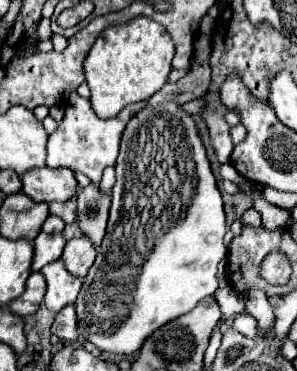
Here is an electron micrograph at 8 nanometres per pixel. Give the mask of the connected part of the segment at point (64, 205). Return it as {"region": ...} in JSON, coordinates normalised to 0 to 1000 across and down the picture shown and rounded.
{"region":[[[253,534],[219,539],[219,544],[172,544],[165,566],[172,566],[172,577],[212,588],[226,604],[253,598]]]}

